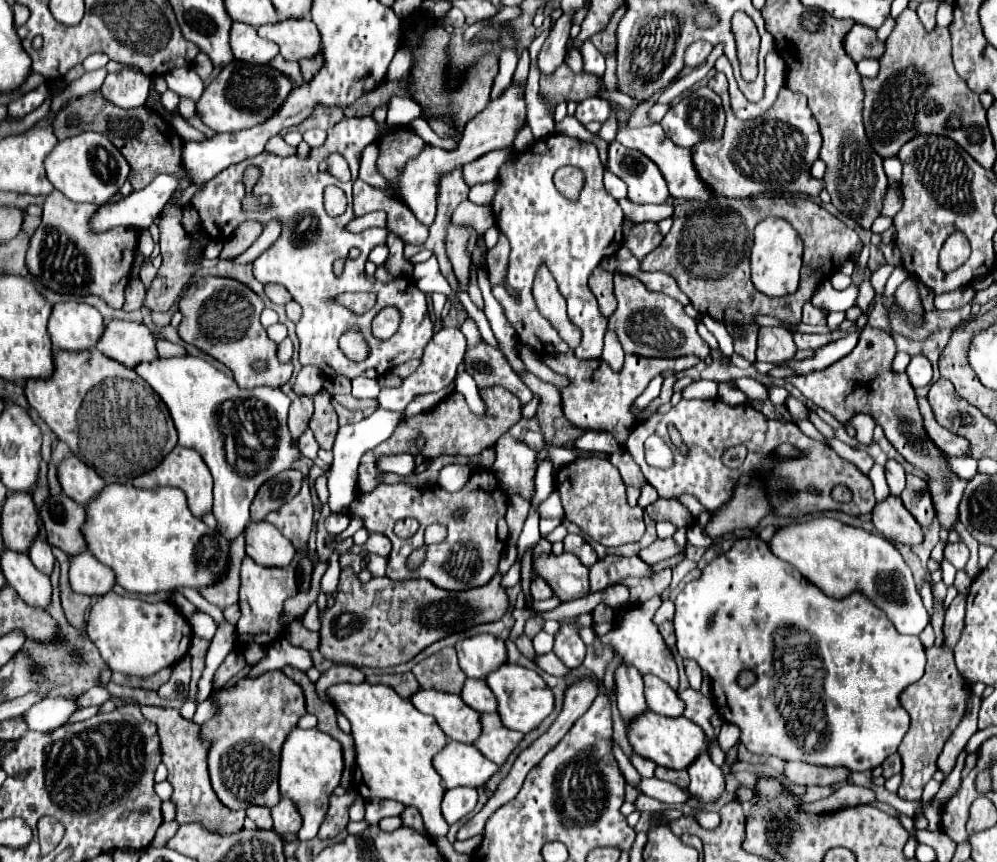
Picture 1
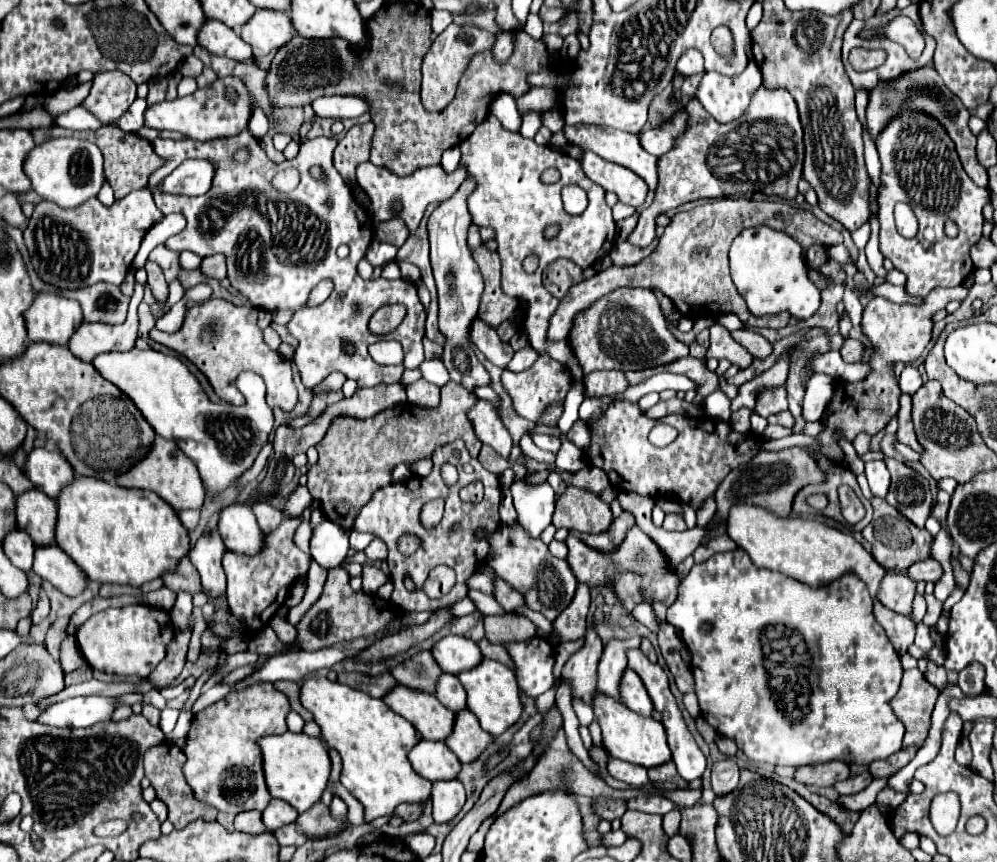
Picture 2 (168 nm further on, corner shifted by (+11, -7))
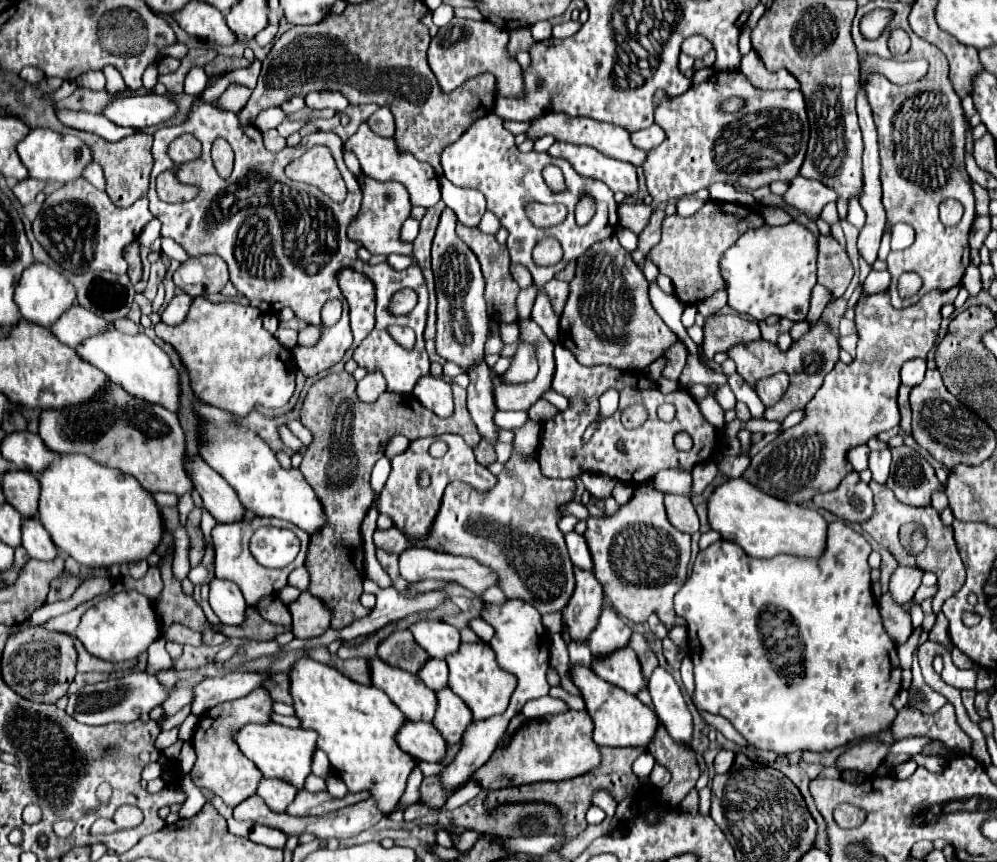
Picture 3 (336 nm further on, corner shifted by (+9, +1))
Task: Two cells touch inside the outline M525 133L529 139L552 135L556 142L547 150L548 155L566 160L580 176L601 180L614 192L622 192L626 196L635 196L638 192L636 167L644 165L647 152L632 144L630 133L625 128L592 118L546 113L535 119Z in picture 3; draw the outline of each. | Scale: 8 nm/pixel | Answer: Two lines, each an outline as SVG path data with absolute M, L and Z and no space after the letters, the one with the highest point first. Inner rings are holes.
M546 113L539 119L535 119L535 122L525 133L529 139L552 135L558 142L592 146L592 148L602 152L605 156L629 162L629 164L633 164L636 167L644 165L644 161L647 158L647 152L636 148L632 144L628 130L616 124L600 122L599 120L592 120L592 118L567 116L563 113Z
M556 141L547 153L569 162L580 176L601 180L614 192L626 196L635 196L638 192L636 166L605 156L592 146Z

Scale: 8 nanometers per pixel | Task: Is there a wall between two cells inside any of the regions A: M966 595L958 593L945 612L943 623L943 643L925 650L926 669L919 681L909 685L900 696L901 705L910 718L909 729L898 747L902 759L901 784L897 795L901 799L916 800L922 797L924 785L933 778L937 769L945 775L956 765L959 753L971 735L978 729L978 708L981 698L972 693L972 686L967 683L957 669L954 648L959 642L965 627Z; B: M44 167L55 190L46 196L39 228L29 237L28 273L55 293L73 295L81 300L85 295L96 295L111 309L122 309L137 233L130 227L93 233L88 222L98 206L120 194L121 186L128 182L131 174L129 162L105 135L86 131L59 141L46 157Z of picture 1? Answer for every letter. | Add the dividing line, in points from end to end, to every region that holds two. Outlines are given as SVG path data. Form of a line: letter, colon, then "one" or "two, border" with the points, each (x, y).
A: two, border (972, 693), (967, 702), (967, 711), (944, 742), (937, 758), (938, 768)
B: two, border (55, 190), (60, 190), (68, 198), (76, 202), (89, 202), (97, 206)

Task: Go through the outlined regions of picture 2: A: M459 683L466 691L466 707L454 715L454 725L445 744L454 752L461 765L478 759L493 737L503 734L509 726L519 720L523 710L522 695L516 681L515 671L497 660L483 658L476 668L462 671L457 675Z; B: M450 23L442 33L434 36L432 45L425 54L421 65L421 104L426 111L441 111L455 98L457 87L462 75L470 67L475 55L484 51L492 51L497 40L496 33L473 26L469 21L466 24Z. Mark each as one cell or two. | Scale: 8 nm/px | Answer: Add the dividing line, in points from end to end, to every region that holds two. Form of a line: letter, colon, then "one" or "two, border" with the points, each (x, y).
A: two, border (466, 709), (475, 716), (479, 724), (492, 737)
B: one

